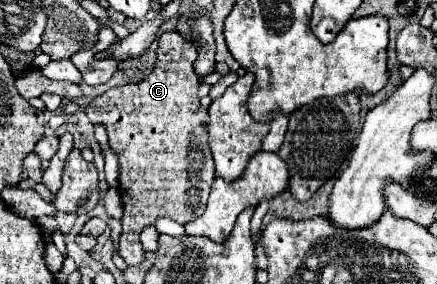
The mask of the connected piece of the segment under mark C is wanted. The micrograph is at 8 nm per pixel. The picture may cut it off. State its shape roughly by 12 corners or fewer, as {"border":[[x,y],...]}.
{"border":[[159,37],[139,79],[85,107],[125,209],[119,255],[161,215],[207,205],[215,163],[197,49]]}

